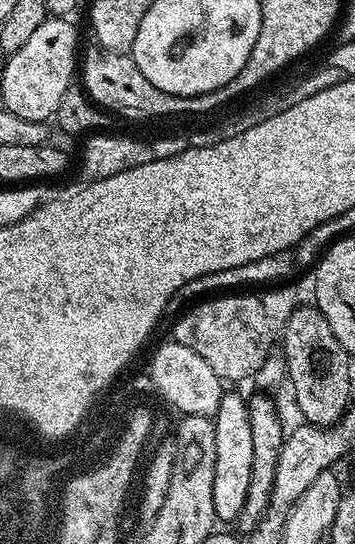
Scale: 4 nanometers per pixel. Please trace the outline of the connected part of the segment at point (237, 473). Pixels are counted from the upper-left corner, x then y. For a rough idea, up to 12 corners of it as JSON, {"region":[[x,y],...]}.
{"region":[[226,390],[215,427],[214,513],[232,524],[251,489],[246,396]]}

